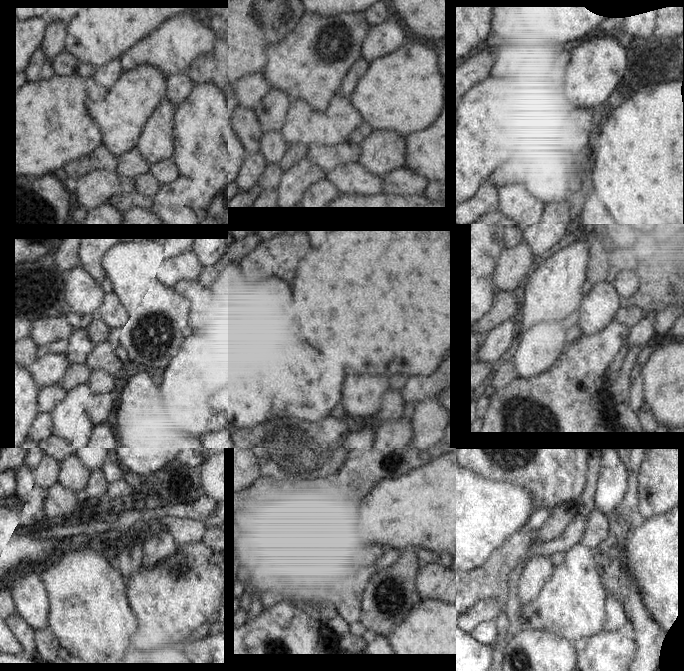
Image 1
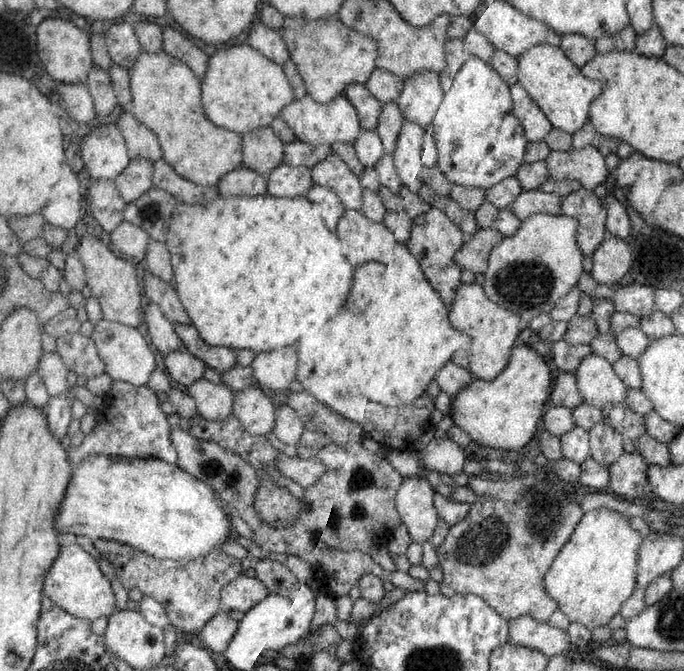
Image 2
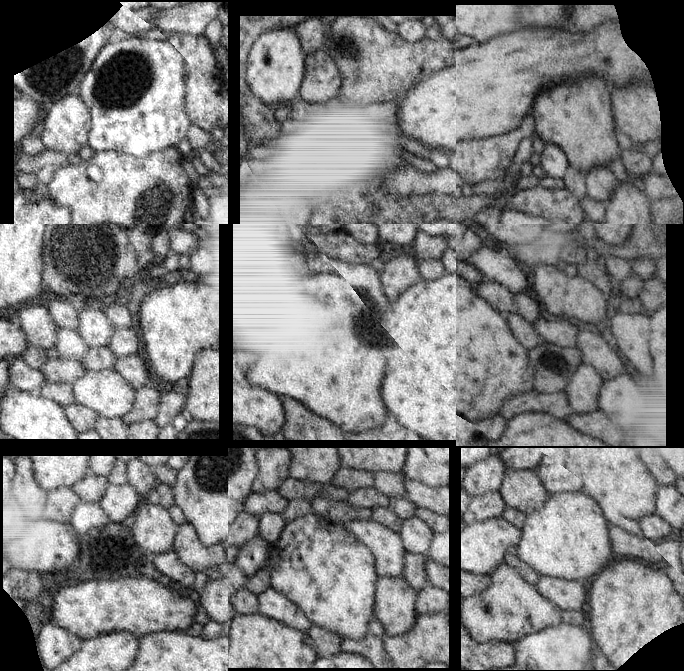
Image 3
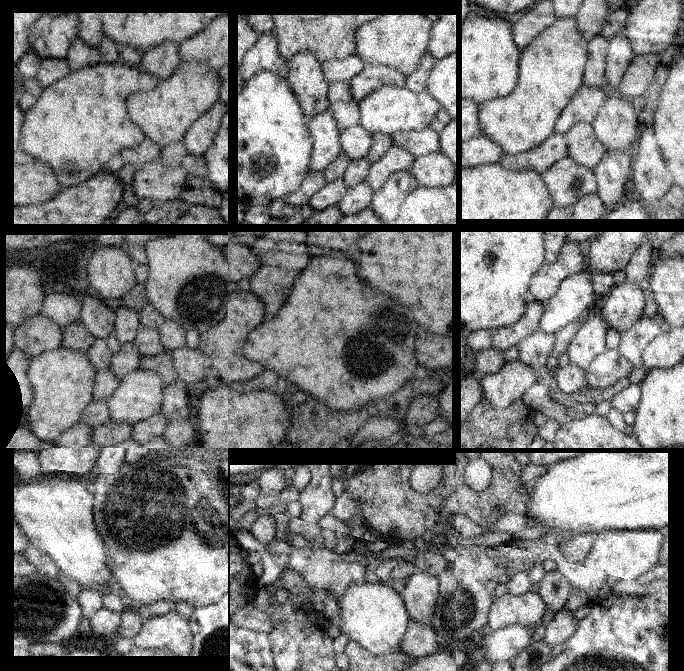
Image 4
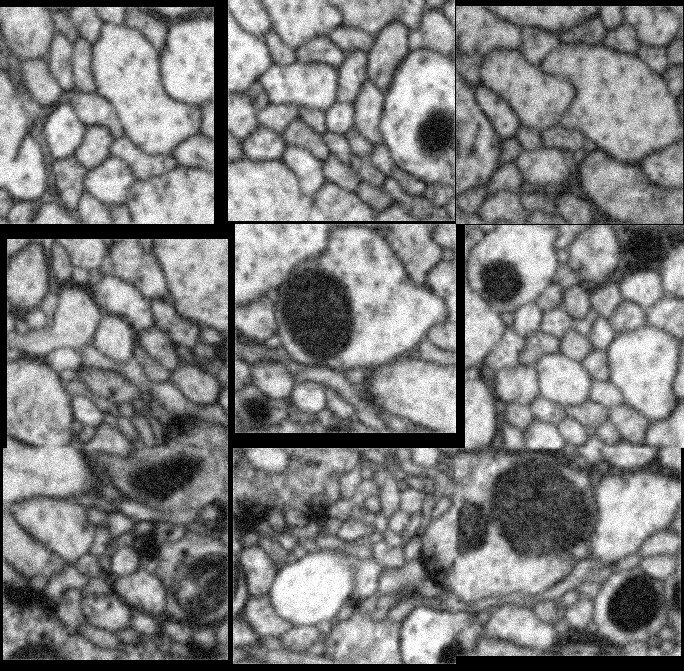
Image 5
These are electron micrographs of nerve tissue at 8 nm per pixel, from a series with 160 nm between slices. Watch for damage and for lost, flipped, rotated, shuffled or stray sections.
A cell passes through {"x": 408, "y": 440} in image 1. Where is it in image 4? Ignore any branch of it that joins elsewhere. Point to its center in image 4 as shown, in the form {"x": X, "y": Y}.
{"x": 467, "y": 394}

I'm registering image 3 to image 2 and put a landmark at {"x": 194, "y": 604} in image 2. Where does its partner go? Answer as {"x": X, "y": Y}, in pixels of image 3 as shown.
{"x": 360, "y": 49}

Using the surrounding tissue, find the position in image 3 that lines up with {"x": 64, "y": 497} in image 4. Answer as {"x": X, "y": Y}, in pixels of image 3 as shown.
{"x": 15, "y": 297}

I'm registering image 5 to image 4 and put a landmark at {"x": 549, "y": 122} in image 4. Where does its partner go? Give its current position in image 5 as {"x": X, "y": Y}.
{"x": 140, "y": 132}

